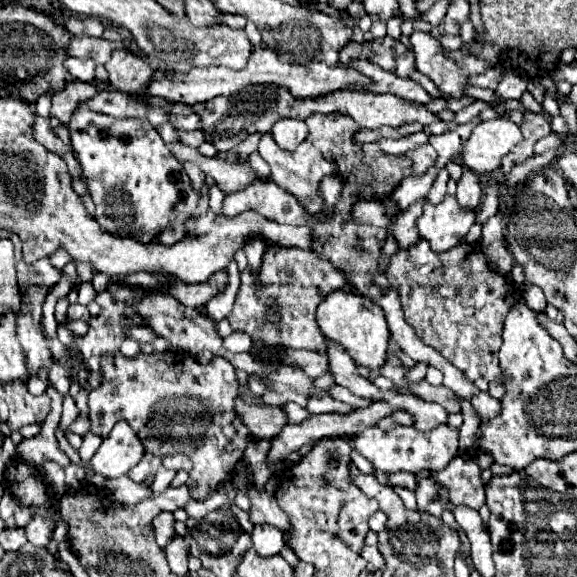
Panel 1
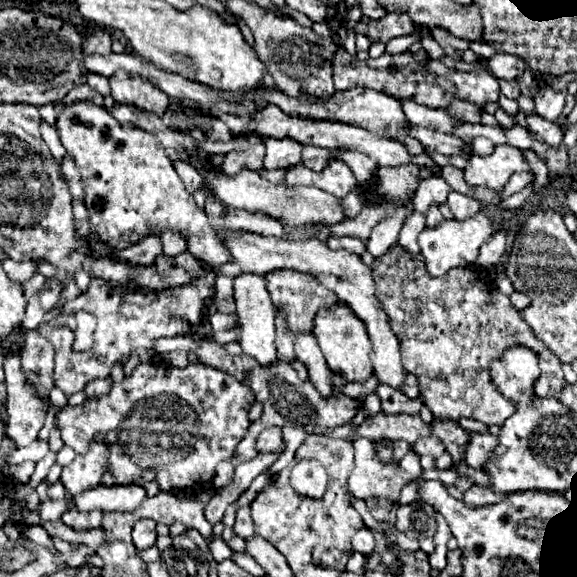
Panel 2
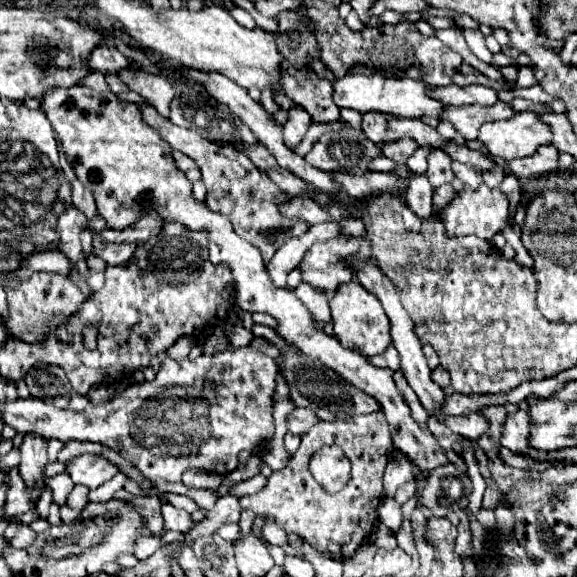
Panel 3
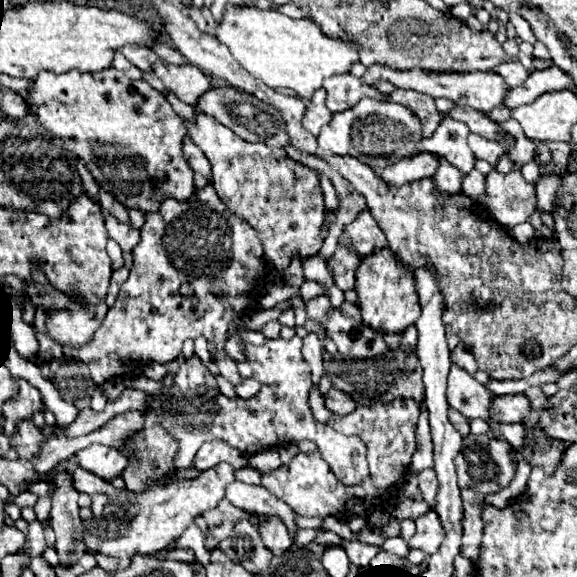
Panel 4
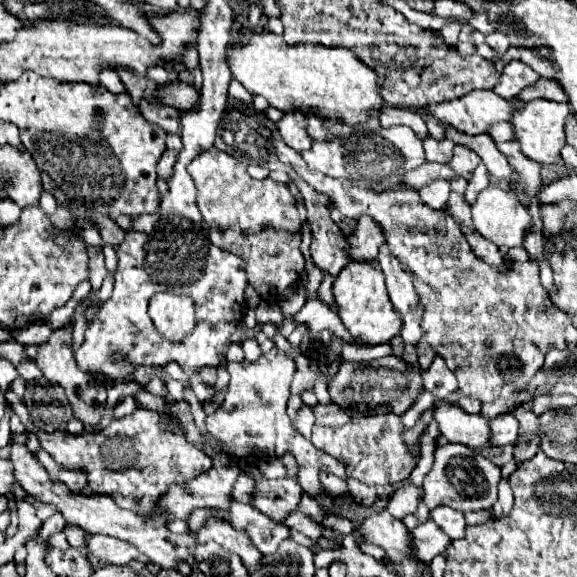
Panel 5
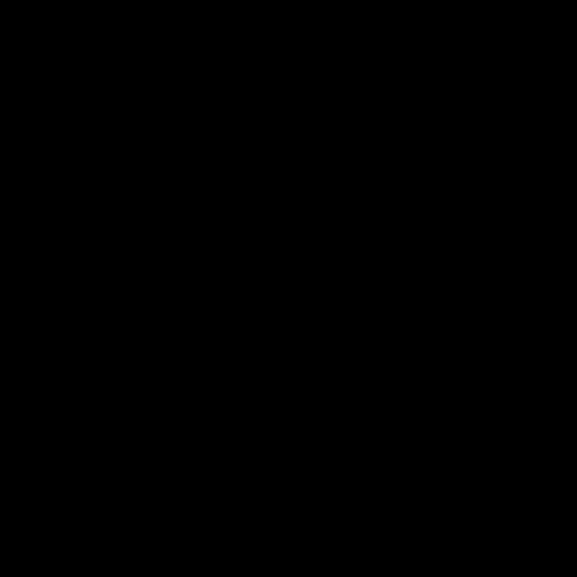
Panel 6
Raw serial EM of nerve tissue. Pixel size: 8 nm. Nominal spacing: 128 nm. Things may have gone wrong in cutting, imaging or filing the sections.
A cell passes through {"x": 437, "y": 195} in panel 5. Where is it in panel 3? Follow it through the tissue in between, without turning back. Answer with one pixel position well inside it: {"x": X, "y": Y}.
{"x": 420, "y": 196}

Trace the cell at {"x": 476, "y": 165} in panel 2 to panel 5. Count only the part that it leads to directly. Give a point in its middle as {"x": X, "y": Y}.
{"x": 541, "y": 128}

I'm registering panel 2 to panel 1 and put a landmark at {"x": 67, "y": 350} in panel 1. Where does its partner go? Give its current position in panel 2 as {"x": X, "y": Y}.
{"x": 52, "y": 355}

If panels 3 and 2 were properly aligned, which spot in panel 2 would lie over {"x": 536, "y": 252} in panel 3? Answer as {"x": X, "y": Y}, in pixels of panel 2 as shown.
{"x": 526, "y": 284}

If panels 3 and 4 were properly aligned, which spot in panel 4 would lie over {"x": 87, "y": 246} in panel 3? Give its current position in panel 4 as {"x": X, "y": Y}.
{"x": 109, "y": 234}

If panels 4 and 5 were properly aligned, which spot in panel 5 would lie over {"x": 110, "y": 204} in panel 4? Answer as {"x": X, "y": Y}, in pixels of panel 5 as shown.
{"x": 88, "y": 216}

